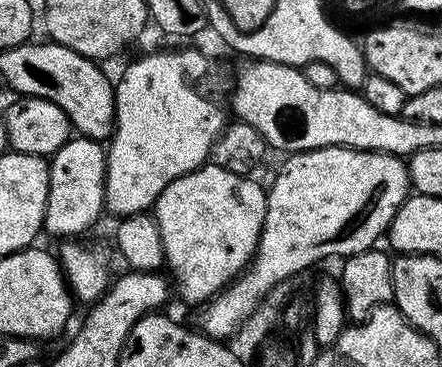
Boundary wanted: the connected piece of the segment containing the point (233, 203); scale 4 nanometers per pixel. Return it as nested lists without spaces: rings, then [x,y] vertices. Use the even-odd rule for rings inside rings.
[[[210,161],[192,173],[184,173],[184,177],[176,177],[160,193],[152,214],[160,229],[160,241],[164,241],[165,266],[168,271],[170,267],[173,286],[178,286],[178,295],[184,302],[201,305],[234,282],[254,260],[266,216],[266,191],[254,177],[228,173],[228,169],[220,169]]]

